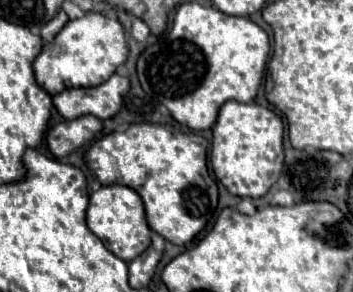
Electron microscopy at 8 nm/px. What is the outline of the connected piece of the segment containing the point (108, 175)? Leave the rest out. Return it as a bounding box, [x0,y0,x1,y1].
[85,123,217,245]

